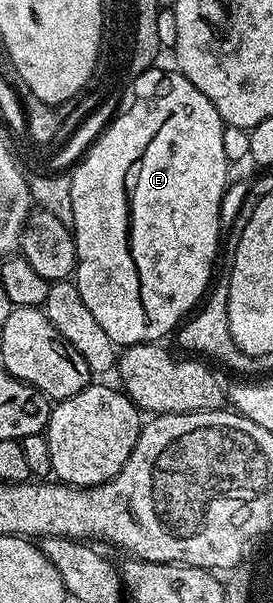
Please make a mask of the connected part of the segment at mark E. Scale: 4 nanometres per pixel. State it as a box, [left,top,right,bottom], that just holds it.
[71,71,231,347]

